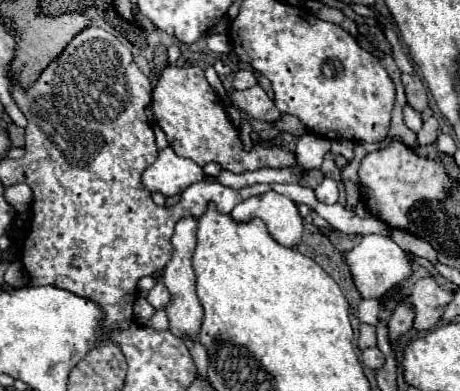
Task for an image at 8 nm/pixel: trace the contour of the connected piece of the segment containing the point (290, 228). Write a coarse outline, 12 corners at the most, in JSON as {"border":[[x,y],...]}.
{"border":[[274,190],[240,202],[236,222],[264,220],[282,246],[304,230],[296,204]]}

